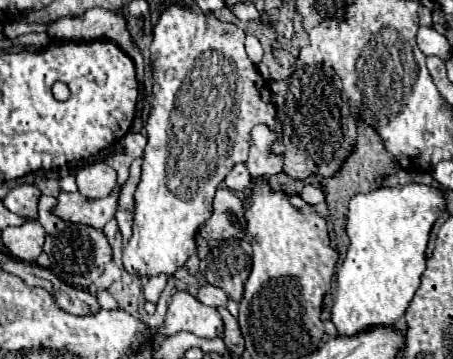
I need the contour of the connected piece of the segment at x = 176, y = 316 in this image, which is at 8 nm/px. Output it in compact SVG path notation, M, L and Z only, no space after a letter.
M181 289L173 295L167 309L165 323L159 329L159 333L167 337L179 331L189 331L197 337L215 339L223 335L223 321L217 309L203 305L193 293Z

